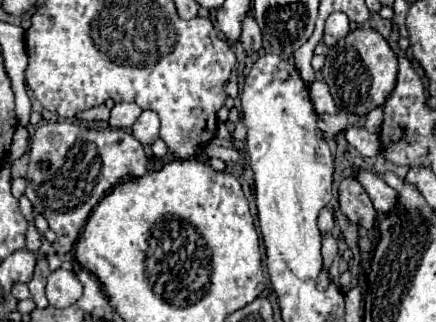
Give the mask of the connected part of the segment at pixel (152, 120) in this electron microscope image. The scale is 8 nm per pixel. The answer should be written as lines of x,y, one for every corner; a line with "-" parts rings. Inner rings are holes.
144,110
140,114
140,118
136,120
136,124
132,126
132,134
136,136
136,140
140,140
142,144
152,144
158,140
158,130
160,130
160,118
156,112
152,110

